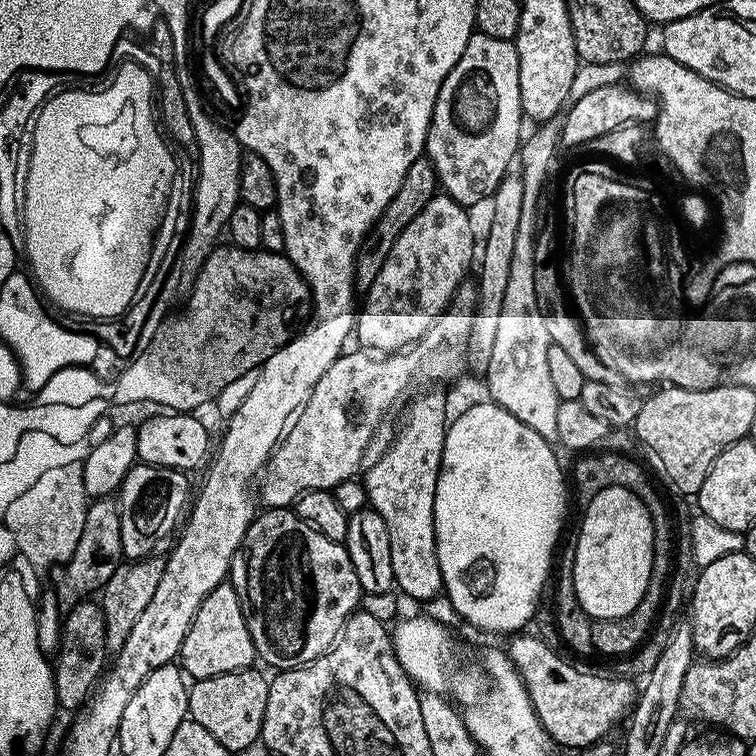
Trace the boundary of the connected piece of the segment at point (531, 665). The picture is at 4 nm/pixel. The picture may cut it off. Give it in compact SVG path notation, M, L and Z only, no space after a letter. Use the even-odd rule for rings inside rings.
M528 634L513 635L506 651L553 745L565 744L579 750L601 743L607 737L604 735L631 713L638 695L637 689L632 689L633 681L615 674L599 676L596 672L583 672L570 661L563 660L546 641L524 635Z

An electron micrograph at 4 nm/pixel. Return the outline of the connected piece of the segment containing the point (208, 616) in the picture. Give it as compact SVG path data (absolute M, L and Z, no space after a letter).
M225 580L203 599L194 622L180 647L179 665L193 681L240 671L257 663L256 647L250 638L248 619L231 581Z

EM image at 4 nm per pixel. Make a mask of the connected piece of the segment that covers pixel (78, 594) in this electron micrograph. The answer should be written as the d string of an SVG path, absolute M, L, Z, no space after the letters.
M112 498L93 499L86 510L86 522L82 522L82 538L78 538L74 554L67 557L65 564L68 565L61 570L60 577L56 576L54 580L56 600L61 609L69 610L85 598L99 593L105 582L114 574L114 570L125 560L119 503Z

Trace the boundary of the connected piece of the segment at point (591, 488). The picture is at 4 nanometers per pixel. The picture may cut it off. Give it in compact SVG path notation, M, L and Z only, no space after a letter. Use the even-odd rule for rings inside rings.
M596 450L591 454L584 454L579 457L580 460L576 464L576 469L570 472L570 480L576 483L576 492L581 496L581 501L587 502L594 498L594 494L598 494L598 490L606 490L610 486L622 486L626 490L630 490L634 494L638 494L638 498L642 498L642 502L648 507L648 513L652 519L652 529L654 530L654 550L652 551L652 573L650 574L650 582L646 594L642 598L642 602L638 602L638 606L630 614L626 614L622 618L614 618L613 620L598 620L593 623L594 630L594 646L599 655L612 656L611 658L623 658L631 656L645 640L648 639L654 625L657 623L658 617L661 615L660 603L664 600L664 583L668 580L668 571L671 573L674 568L674 520L668 517L668 508L664 505L662 497L656 493L654 485L648 481L648 476L644 473L644 468L636 460L631 460L628 456L623 456L620 452L600 452L604 450Z

